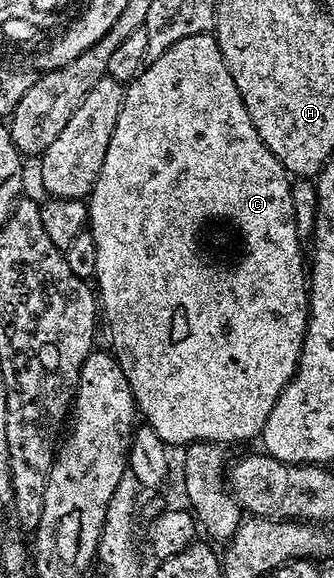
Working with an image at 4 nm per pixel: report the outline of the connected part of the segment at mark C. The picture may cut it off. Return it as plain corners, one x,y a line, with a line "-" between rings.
213,33
195,34
175,42
161,57
151,70
143,69
137,79
129,83
106,163
88,199
88,230
94,233
92,251
98,258
96,286
100,291
100,310
105,325
106,322
110,325
109,345
124,376
128,376
137,413
146,417
143,418
145,425
151,426
167,447
250,442
253,438
255,441
298,371
306,340
306,321
310,319
308,266
302,263
304,242
297,236
292,178
260,140

